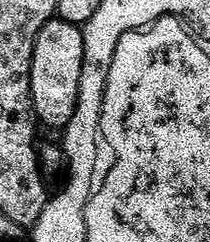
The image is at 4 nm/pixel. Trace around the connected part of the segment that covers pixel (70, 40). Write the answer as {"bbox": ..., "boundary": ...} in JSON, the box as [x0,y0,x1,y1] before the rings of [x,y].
{"bbox":[31,19,85,131],"boundary":[[[54,19],[43,27],[43,31],[39,31],[31,63],[31,95],[36,120],[44,128],[46,125],[49,129],[61,131],[71,123],[79,103],[84,58],[85,35],[82,26]]]}

